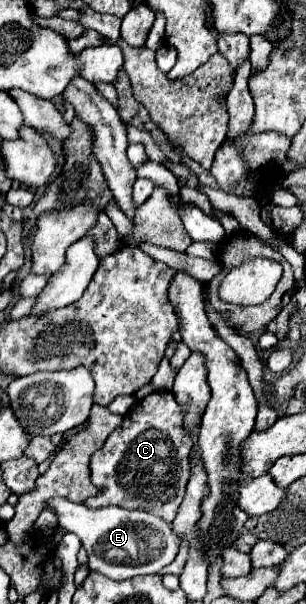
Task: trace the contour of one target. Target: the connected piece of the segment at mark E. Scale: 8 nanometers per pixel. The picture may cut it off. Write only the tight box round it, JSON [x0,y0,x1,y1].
[46,498,178,580]

